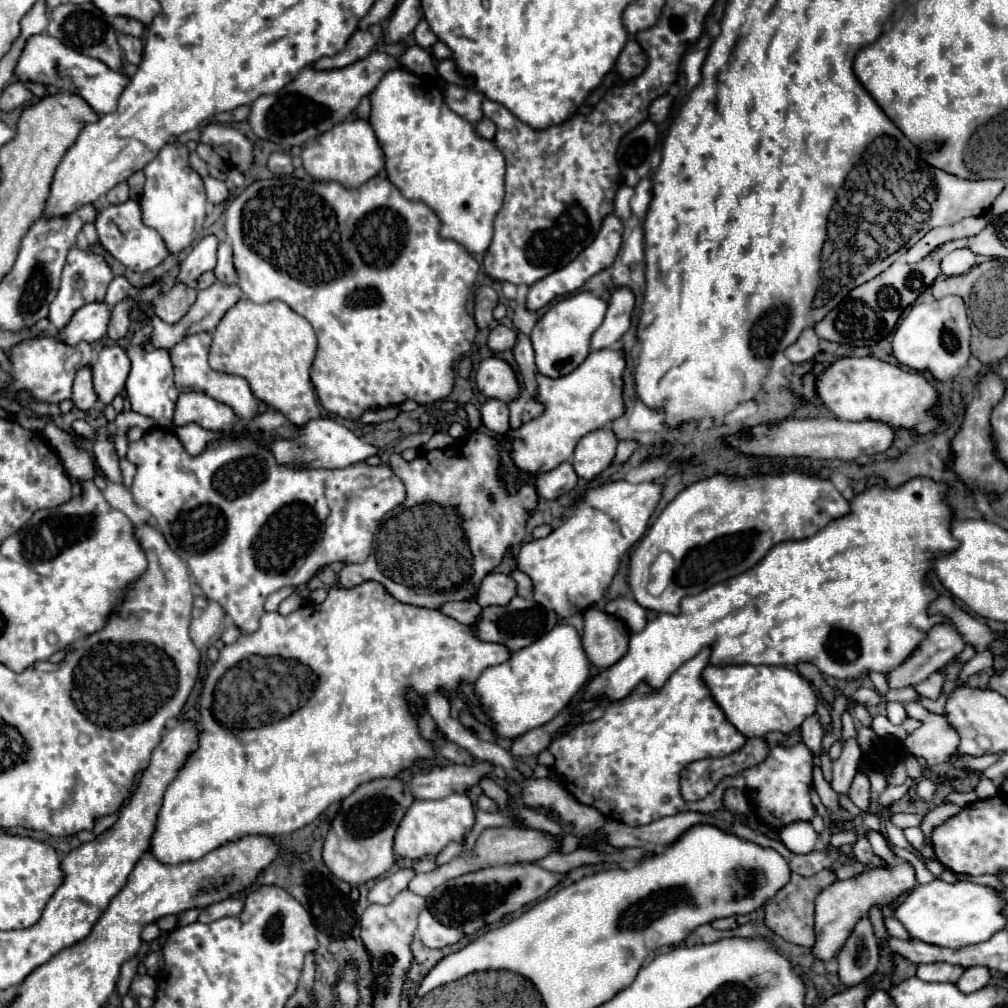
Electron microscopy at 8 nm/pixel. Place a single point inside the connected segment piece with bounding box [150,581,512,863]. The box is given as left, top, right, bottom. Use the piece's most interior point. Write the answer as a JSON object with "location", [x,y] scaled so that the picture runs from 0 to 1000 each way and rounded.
{"location":[365,644]}

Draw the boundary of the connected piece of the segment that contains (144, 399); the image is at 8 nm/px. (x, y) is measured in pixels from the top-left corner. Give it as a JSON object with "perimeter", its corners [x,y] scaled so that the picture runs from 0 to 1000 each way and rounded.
{"perimeter":[[[149,318],[141,320],[141,324],[131,332],[127,344],[125,344],[125,352],[131,358],[131,366],[129,372],[125,376],[125,392],[129,396],[131,408],[151,414],[159,424],[169,426],[171,420],[171,410],[175,404],[175,396],[177,396],[177,386],[173,382],[173,370],[171,370],[171,358],[169,358],[169,350],[165,346],[149,346],[145,348],[143,342],[149,338],[151,332],[151,322]]]}

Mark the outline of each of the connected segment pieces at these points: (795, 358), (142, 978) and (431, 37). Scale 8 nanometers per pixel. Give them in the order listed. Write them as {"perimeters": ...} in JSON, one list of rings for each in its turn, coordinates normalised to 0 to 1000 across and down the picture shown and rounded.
{"perimeters":[[[[798,326],[794,330],[794,334],[790,336],[790,340],[786,340],[778,352],[786,358],[786,360],[798,360],[802,356],[806,356],[812,350],[812,332],[808,330],[808,326]]],[[[135,967],[131,971],[131,977],[129,977],[129,987],[133,989],[139,989],[139,987],[145,987],[145,989],[153,989],[155,985],[155,973],[149,969],[149,967]]],[[[421,19],[413,25],[411,37],[413,37],[413,43],[415,43],[417,47],[421,47],[421,49],[427,49],[427,47],[435,41],[435,37],[429,33],[429,29],[425,27],[425,23],[423,23]]]]}

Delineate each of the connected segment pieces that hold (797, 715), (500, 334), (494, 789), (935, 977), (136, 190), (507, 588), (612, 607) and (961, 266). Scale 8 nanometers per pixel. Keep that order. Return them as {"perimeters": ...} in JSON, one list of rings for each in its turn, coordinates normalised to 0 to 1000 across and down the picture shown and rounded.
{"perimeters":[[[[702,660],[698,676],[722,715],[738,731],[758,731],[766,725],[784,727],[794,723],[800,711],[810,707],[812,689],[804,676],[778,660]]],[[[494,322],[492,326],[486,328],[486,334],[484,334],[484,344],[488,348],[502,348],[502,346],[508,346],[512,342],[512,326],[508,324],[502,324],[502,322]]],[[[478,773],[478,775],[476,775],[476,781],[480,783],[480,789],[484,789],[486,793],[490,793],[490,795],[496,799],[496,805],[502,803],[504,789],[502,789],[502,785],[500,785],[498,781],[494,781],[494,779],[490,777],[490,773]]],[[[923,955],[923,957],[911,957],[911,969],[915,973],[940,973],[948,975],[958,959],[944,957],[944,955]]],[[[135,170],[133,174],[127,176],[127,186],[129,186],[129,195],[131,197],[137,197],[139,191],[141,191],[141,186],[143,186],[143,172],[141,170]]],[[[488,568],[484,574],[480,574],[476,586],[474,586],[474,598],[478,602],[486,600],[504,600],[506,594],[512,590],[512,576],[506,570],[500,568]]],[[[611,592],[611,594],[607,594],[607,596],[601,598],[599,606],[605,608],[605,610],[611,610],[613,614],[617,614],[623,620],[625,628],[637,626],[639,620],[641,620],[641,606],[629,594]]],[[[948,247],[948,249],[940,251],[935,257],[933,269],[937,273],[944,275],[944,273],[954,273],[954,271],[962,269],[966,263],[968,263],[968,253],[964,249],[960,249],[960,247]]]]}

